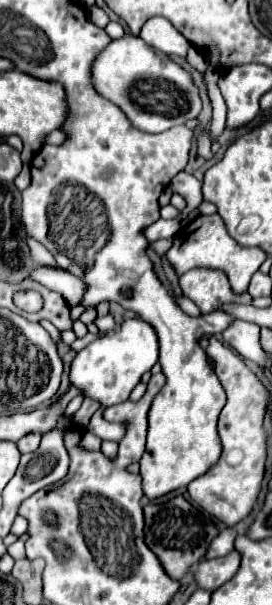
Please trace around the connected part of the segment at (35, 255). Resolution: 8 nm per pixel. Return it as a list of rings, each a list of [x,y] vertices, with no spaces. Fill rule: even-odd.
[[[27,236],[27,246],[29,246],[29,252],[31,252],[31,258],[33,258],[37,264],[57,266],[57,264],[55,264],[55,258],[51,256],[51,252],[47,252],[47,248],[43,248],[41,242],[37,242],[35,238]]]

